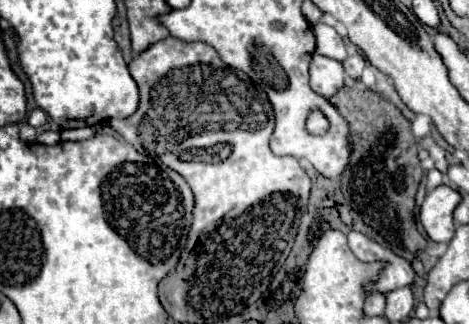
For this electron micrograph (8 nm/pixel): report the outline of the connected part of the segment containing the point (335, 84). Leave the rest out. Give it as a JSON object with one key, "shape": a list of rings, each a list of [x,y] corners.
{"shape":[[[313,54],[309,74],[311,74],[311,88],[325,98],[331,98],[343,86],[345,72],[343,64],[337,60]]]}

